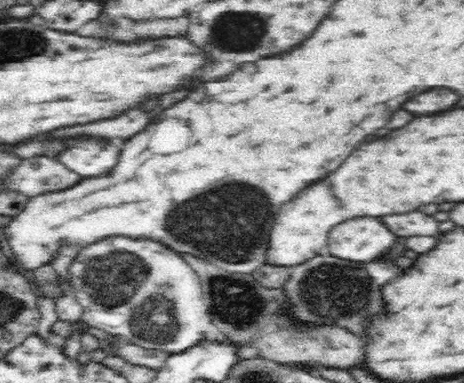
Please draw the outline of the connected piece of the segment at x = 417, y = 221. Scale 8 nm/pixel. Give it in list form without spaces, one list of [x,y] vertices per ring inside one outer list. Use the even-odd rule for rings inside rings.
[[[420,211],[402,213],[402,215],[386,215],[386,227],[400,237],[414,237],[414,235],[438,235],[438,221],[430,215]]]

